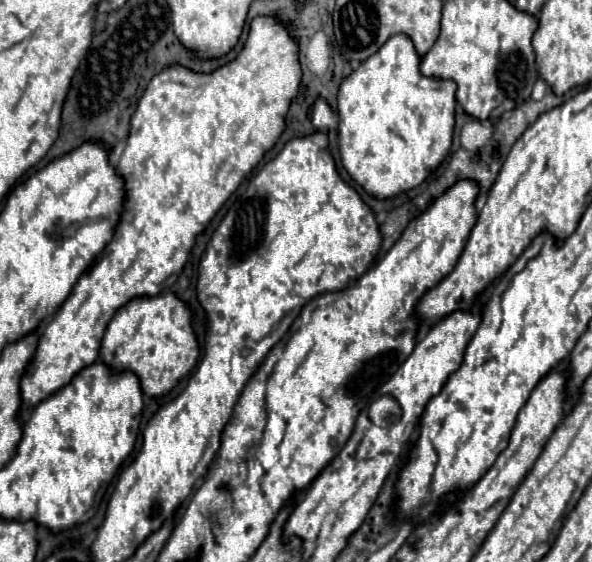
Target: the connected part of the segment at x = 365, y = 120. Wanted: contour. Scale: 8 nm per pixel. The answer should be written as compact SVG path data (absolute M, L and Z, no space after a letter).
M395 35L339 87L341 163L375 199L391 199L421 185L451 149L457 85L421 75L419 63L421 59L411 39Z

